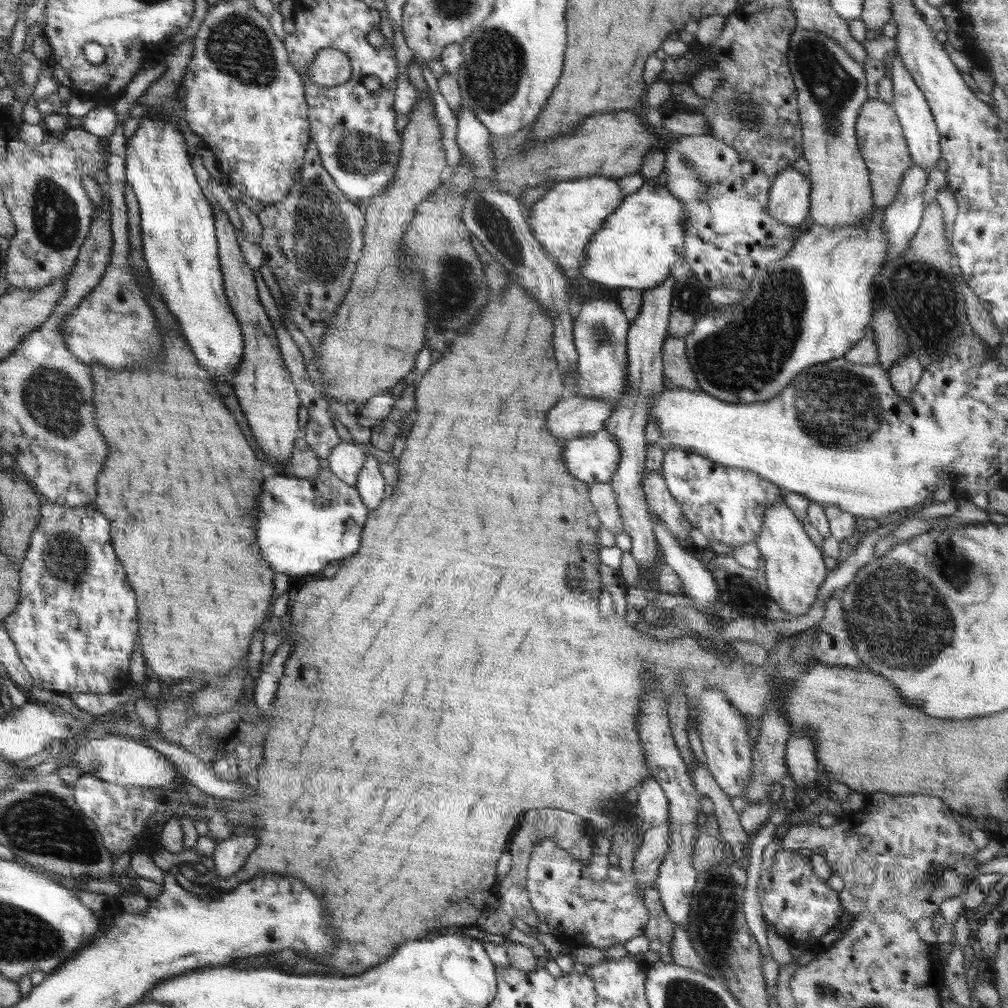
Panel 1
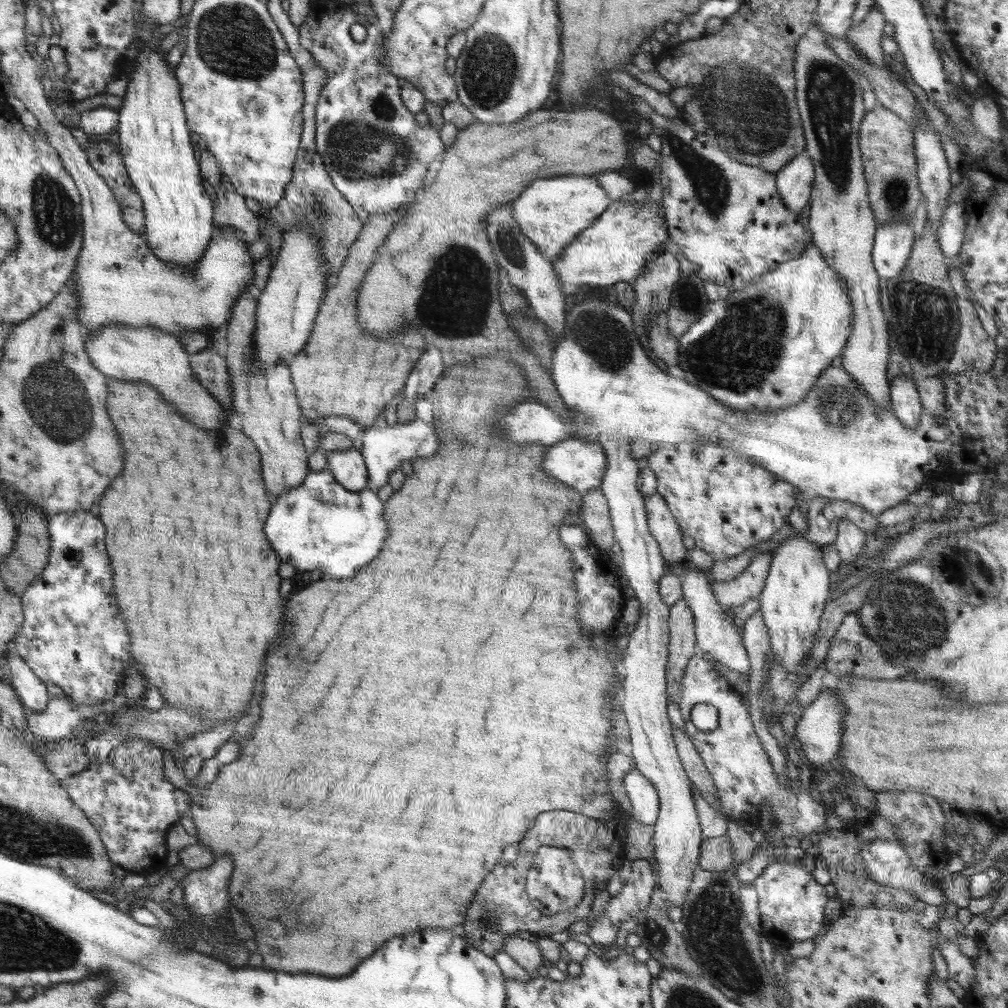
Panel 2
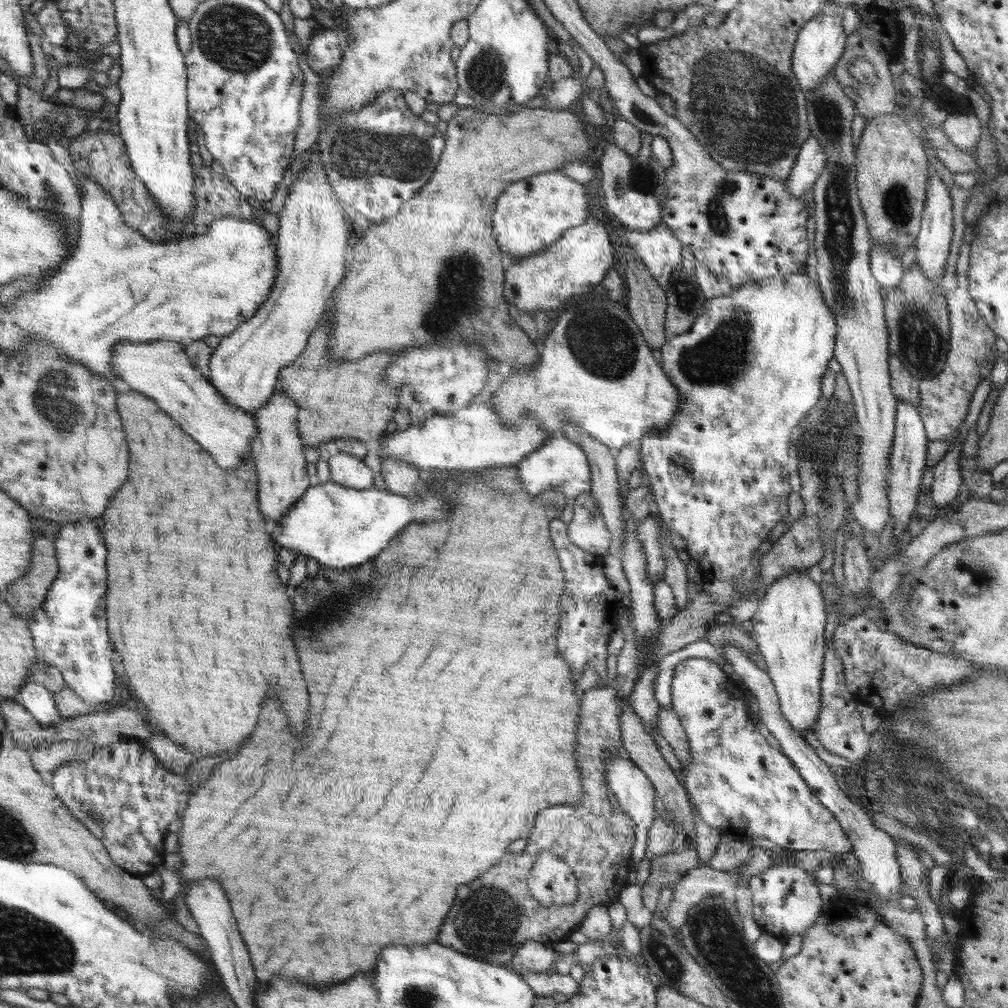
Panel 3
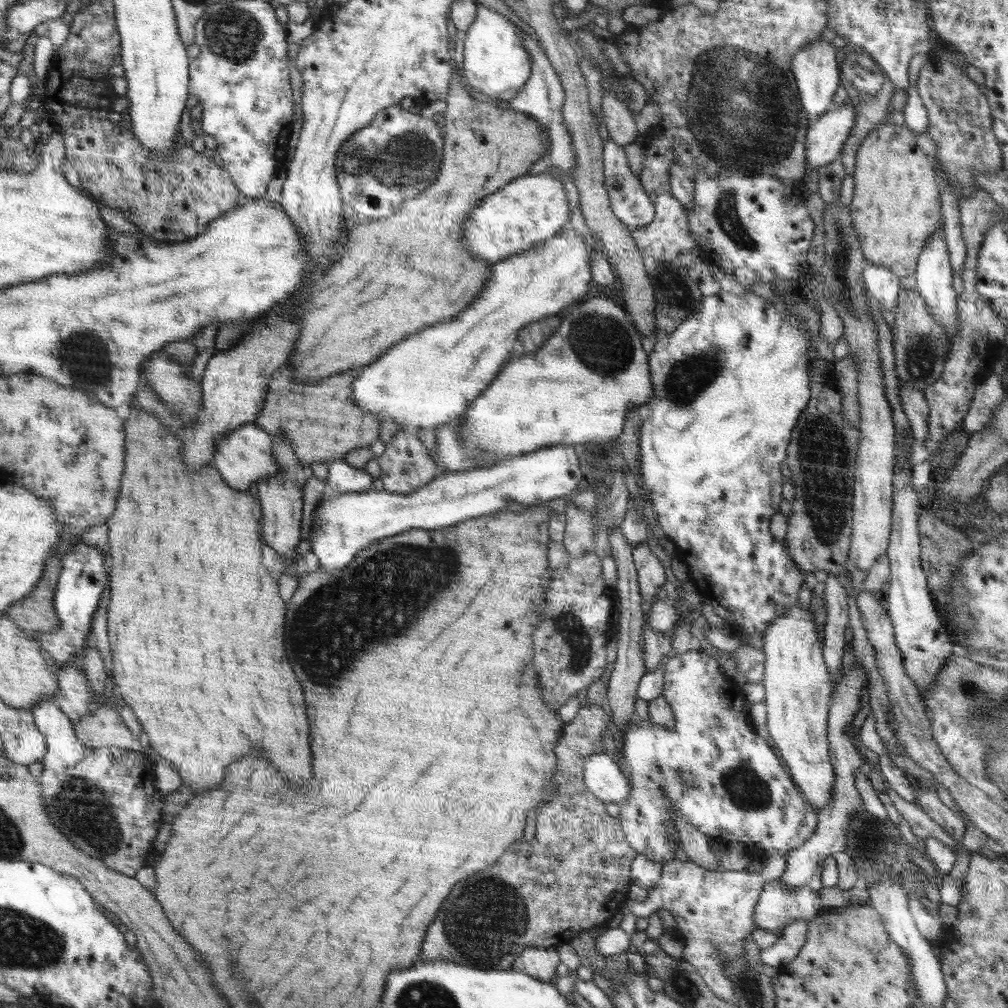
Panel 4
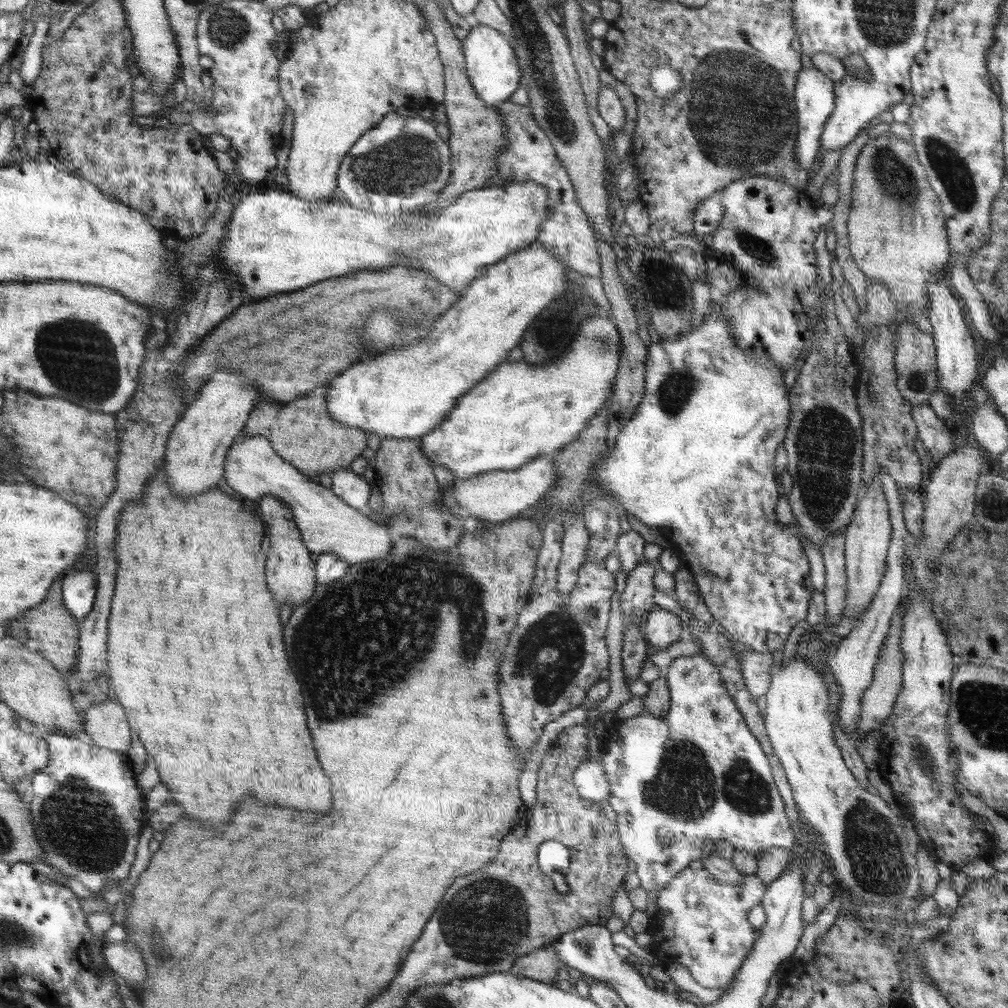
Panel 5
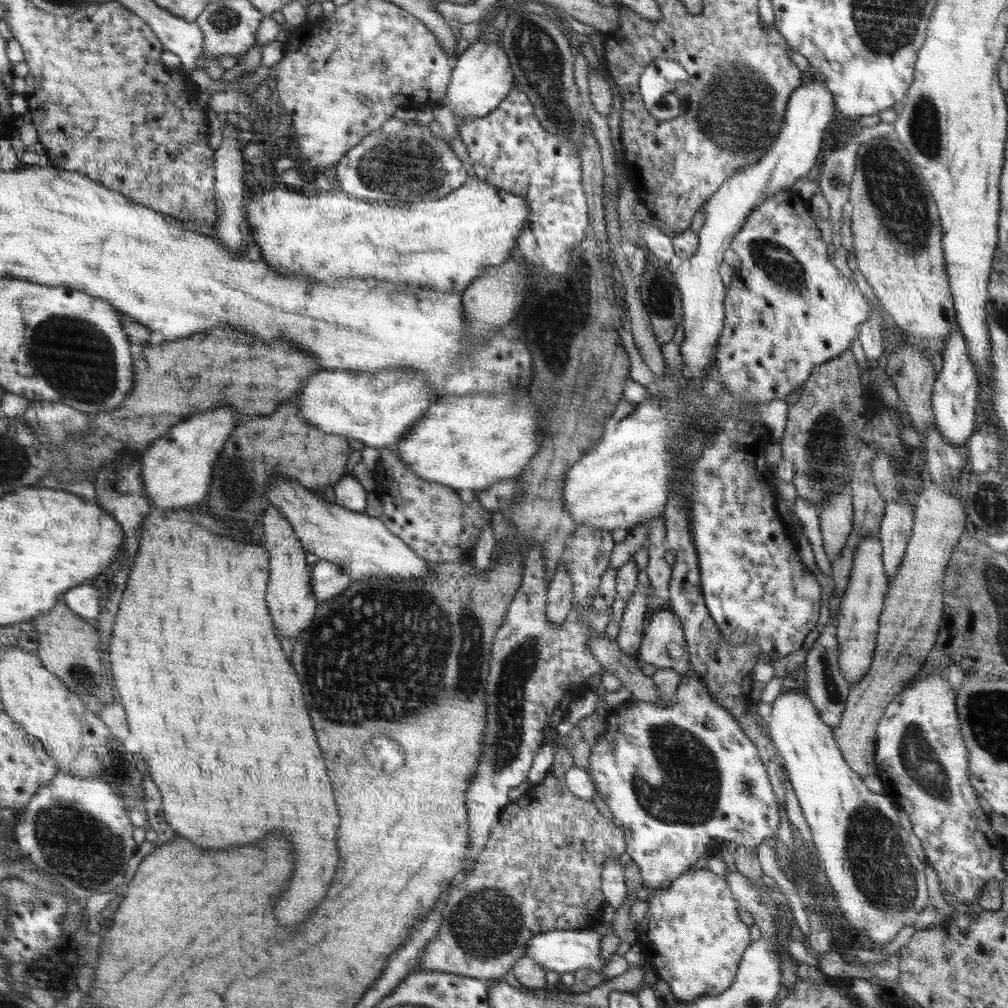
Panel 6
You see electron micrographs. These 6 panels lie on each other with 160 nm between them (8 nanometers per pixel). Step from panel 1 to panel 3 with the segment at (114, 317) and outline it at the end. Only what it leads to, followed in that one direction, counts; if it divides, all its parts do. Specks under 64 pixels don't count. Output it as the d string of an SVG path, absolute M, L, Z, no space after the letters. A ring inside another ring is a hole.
M154 340L145 344L118 344L113 348L112 365L113 373L125 385L125 389L156 398L158 404L162 404L166 412L172 412L174 420L178 420L178 424L182 424L182 428L186 428L186 432L190 432L190 436L202 444L202 448L214 452L214 460L218 460L222 468L234 468L240 460L250 457L253 438L257 435L256 418L238 405L228 402L211 381L202 376L200 369L190 364L180 343Z

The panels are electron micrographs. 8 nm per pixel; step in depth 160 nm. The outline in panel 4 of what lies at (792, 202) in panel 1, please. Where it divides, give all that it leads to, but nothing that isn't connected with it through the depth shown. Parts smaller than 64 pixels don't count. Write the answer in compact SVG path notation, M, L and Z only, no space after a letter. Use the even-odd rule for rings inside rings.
M850 100L846 104L832 107L816 124L808 128L805 140L806 164L810 170L826 166L838 157L852 128L856 109Z

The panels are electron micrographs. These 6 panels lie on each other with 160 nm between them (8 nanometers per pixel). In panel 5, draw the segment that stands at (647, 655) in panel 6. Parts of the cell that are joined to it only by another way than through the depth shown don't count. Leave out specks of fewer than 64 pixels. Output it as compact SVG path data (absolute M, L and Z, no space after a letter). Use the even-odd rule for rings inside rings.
M655 608L644 621L643 632L646 642L663 651L673 642L680 640L682 632L681 618L668 610Z

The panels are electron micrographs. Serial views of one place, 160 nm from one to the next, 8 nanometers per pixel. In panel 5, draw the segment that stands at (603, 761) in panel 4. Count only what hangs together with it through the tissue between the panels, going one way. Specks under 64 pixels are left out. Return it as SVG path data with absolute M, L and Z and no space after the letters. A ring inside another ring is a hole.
M600 757L586 758L572 773L572 782L578 794L593 803L603 804L611 795L608 782Z

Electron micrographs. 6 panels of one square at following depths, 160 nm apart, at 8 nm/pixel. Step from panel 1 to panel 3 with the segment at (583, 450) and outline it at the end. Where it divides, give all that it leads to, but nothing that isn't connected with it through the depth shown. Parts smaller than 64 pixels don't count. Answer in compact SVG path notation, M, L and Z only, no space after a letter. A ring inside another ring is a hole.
M554 436L537 448L530 455L526 455L517 465L520 472L519 480L530 488L530 492L538 494L543 490L555 490L565 494L568 498L576 498L591 490L590 467L582 447L564 436Z

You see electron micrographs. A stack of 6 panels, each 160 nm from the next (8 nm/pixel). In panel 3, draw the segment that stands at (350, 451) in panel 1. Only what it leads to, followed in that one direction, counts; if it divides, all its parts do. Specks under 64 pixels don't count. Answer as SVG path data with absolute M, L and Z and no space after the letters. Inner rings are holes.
M338 453L328 459L330 480L355 489L373 486L373 472L364 460L348 453Z

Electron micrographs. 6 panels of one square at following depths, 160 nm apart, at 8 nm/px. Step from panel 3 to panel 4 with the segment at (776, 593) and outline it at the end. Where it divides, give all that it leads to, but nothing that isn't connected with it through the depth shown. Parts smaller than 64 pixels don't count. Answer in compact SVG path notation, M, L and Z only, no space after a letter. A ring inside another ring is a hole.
M794 602L788 608L788 612L772 620L769 627L763 630L761 651L765 656L761 685L766 689L764 702L767 706L767 728L772 737L771 740L778 747L779 754L783 758L782 762L803 798L814 810L819 811L829 803L835 779L827 739L827 718L833 687L828 667L823 659L823 640L816 631L816 625L809 611L808 613L804 611L804 606L800 602Z

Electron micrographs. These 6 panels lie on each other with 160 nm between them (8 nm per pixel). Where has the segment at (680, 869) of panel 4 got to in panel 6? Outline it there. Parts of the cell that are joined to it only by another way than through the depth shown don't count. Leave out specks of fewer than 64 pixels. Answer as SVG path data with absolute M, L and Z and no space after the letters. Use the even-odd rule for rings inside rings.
M692 868L677 876L675 881L669 883L668 889L659 887L650 890L647 901L648 911L635 931L643 958L651 965L656 976L670 985L672 994L680 1002L723 993L734 982L743 952L753 941L750 939L749 926L740 920L737 900L725 877L707 868Z

